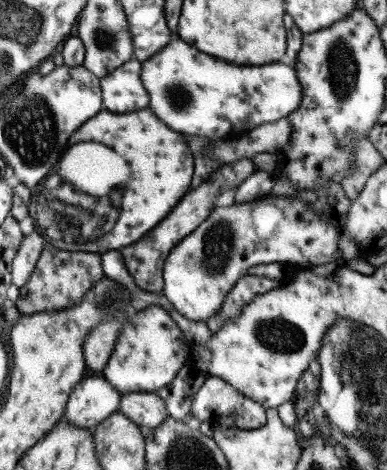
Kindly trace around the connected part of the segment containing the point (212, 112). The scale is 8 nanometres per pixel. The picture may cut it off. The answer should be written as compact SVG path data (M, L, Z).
M178 37L171 39L159 52L141 62L140 81L147 94L149 110L171 130L207 139L222 139L238 135L261 123L275 122L298 107L301 87L294 69L281 61L264 65L236 65L199 52Z

